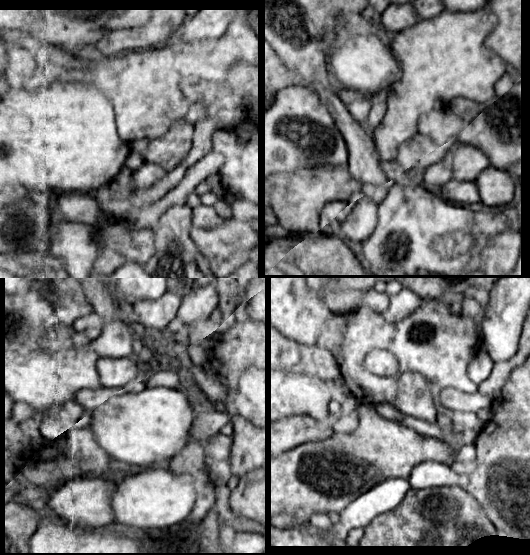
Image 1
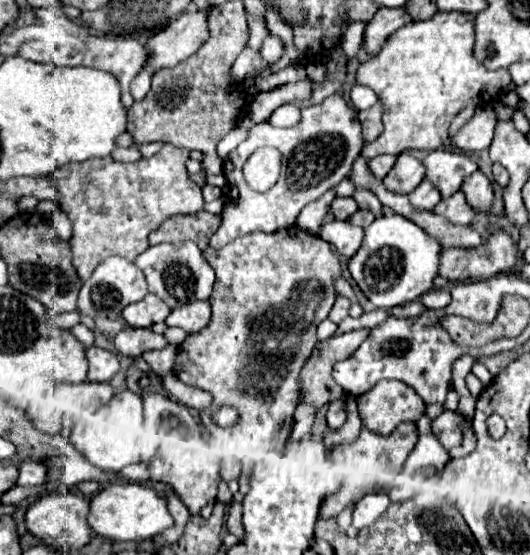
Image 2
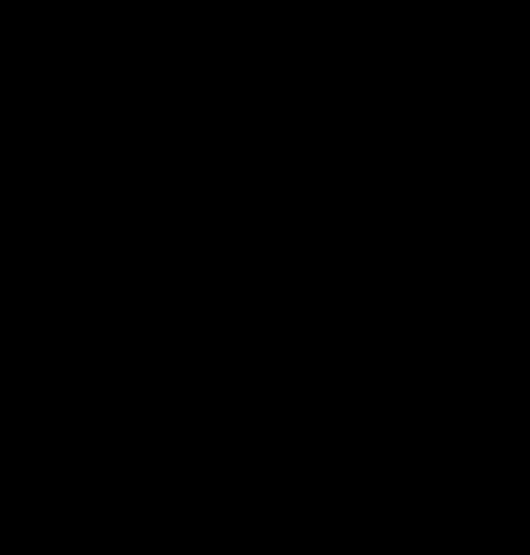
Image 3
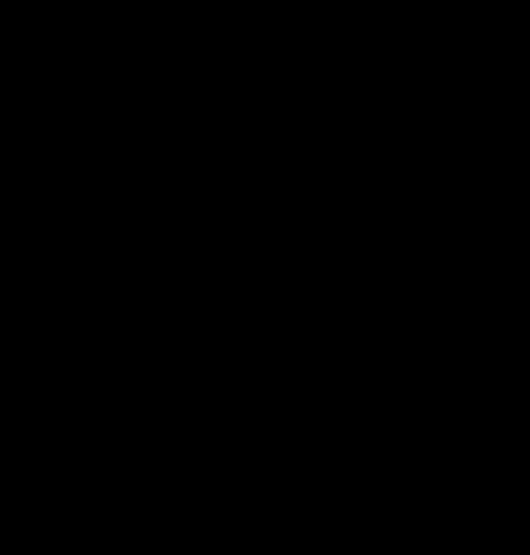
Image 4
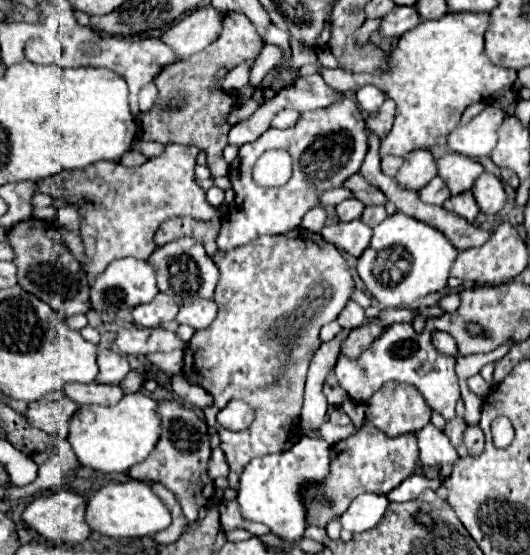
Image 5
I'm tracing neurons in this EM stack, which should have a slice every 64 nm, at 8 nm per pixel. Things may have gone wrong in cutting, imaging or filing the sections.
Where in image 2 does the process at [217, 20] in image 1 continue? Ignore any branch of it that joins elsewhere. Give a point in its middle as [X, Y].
[180, 39]

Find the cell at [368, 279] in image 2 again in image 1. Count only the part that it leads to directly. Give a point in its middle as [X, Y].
[410, 220]

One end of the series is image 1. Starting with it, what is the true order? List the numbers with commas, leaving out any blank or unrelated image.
1, 5, 2

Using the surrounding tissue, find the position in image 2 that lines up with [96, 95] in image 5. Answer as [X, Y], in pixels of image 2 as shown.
[90, 93]

